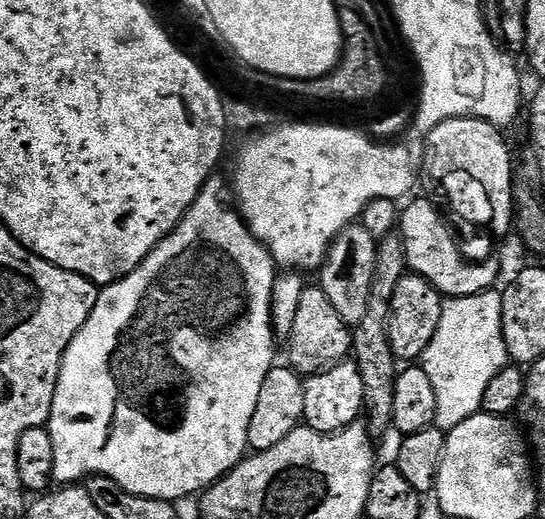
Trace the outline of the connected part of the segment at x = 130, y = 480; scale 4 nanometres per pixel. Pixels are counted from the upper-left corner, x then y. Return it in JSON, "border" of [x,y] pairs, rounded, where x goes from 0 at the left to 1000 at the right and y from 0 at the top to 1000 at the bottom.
{"border":[[[396,343],[383,345],[323,441],[303,462],[290,466],[281,486],[239,530],[182,557],[165,613],[150,628],[150,636],[143,636],[117,684],[110,707],[110,742],[103,748],[95,802],[84,819],[99,852],[95,921],[105,934],[132,936],[172,917],[193,917],[217,929],[217,936],[239,944],[239,952],[330,967],[336,956],[358,958],[406,925],[457,869],[459,809],[466,805],[473,763],[481,759],[483,738],[503,707],[505,694],[499,692],[506,686],[510,649],[499,630],[499,568],[510,511],[492,476],[450,432],[448,418],[420,393],[411,393],[411,378],[404,372],[404,355]]]}

